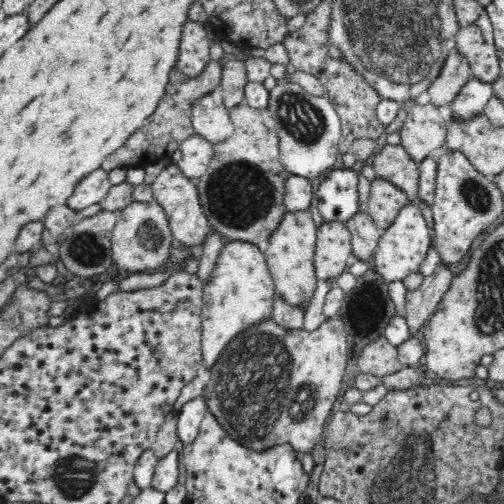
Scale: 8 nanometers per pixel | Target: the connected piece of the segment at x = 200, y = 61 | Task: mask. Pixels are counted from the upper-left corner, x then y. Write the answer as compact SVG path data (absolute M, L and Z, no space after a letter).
M188 22L182 30L182 44L178 56L178 68L186 74L185 79L197 78L211 62L211 42L206 29L198 22Z

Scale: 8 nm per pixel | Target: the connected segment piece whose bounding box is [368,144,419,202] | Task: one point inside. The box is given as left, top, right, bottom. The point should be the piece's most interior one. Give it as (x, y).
(392, 163)

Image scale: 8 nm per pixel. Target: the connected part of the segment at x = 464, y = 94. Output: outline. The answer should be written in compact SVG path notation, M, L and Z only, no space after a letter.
M472 76L450 104L452 117L458 121L474 119L494 95L492 84L484 83Z

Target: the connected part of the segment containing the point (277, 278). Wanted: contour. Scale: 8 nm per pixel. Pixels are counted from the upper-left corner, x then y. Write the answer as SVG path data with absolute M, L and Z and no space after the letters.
M309 210L287 211L278 228L270 235L269 246L264 252L267 267L273 276L278 295L288 304L307 307L314 296L317 279L314 268L316 240L317 228Z

